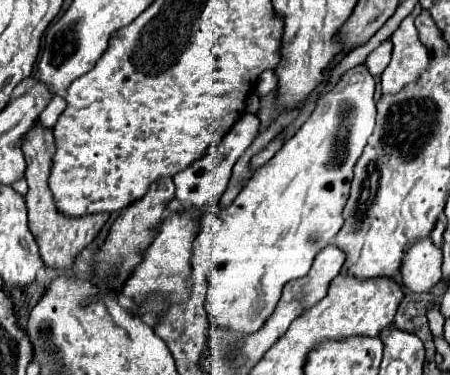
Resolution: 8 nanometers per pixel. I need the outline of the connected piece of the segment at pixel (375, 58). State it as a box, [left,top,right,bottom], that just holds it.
[366,41,392,77]

